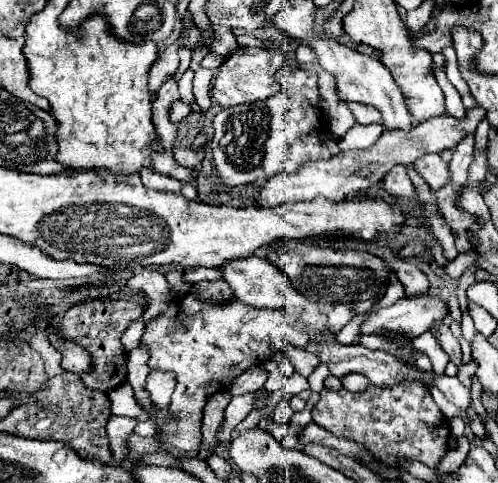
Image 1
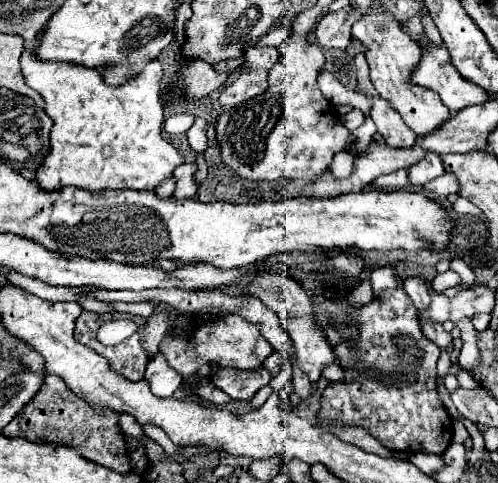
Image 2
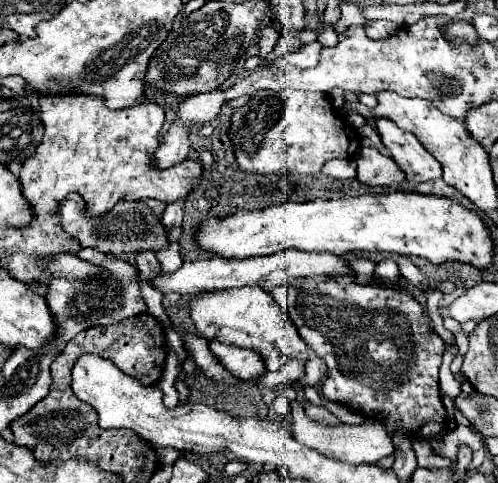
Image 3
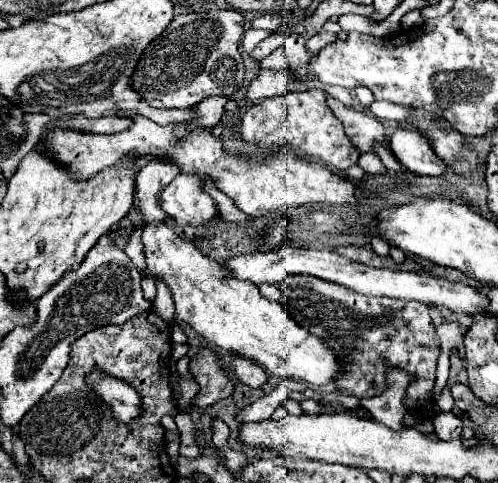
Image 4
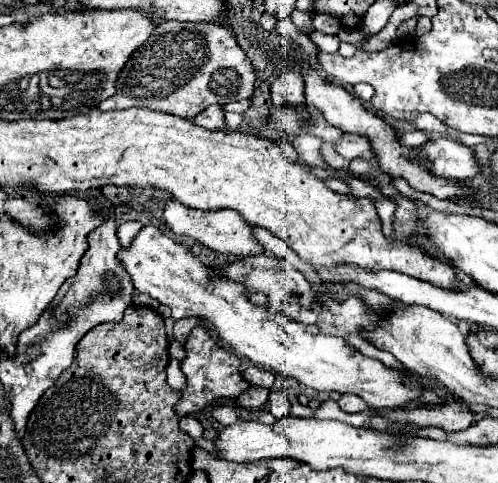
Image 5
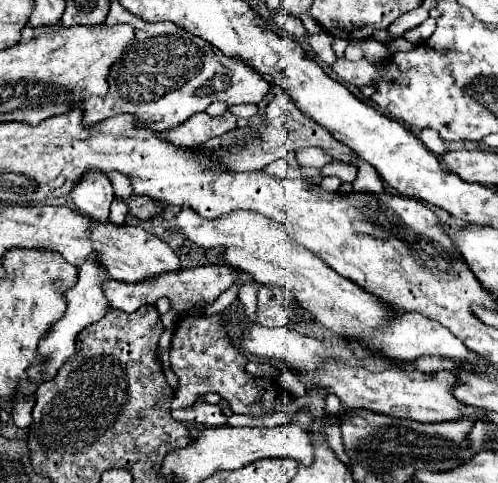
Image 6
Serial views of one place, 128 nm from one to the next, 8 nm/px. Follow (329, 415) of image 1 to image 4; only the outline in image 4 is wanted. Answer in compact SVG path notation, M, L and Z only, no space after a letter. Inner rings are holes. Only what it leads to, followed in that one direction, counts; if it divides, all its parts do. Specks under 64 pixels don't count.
M286 276L280 282L280 290L286 312L336 352L340 366L346 370L346 374L336 382L338 390L350 390L356 398L372 398L380 394L386 388L386 360L388 364L396 364L416 376L416 384L408 388L406 398L420 406L418 410L432 404L430 392L434 388L440 342L428 306L420 302L364 296L316 276Z

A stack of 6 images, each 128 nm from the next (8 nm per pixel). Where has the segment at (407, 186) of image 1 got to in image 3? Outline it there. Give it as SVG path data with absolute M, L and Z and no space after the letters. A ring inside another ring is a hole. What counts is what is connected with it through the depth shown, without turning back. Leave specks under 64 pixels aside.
M368 150L370 154L356 160L358 162L358 180L366 186L392 186L396 188L406 178L396 162L378 150Z

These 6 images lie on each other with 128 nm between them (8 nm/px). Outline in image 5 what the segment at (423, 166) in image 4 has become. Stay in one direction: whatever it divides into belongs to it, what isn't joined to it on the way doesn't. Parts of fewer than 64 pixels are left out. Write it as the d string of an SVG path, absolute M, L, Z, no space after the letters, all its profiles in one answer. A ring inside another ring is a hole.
M450 138L430 140L428 144L420 146L418 152L424 156L432 174L442 178L470 180L480 172L474 150Z

